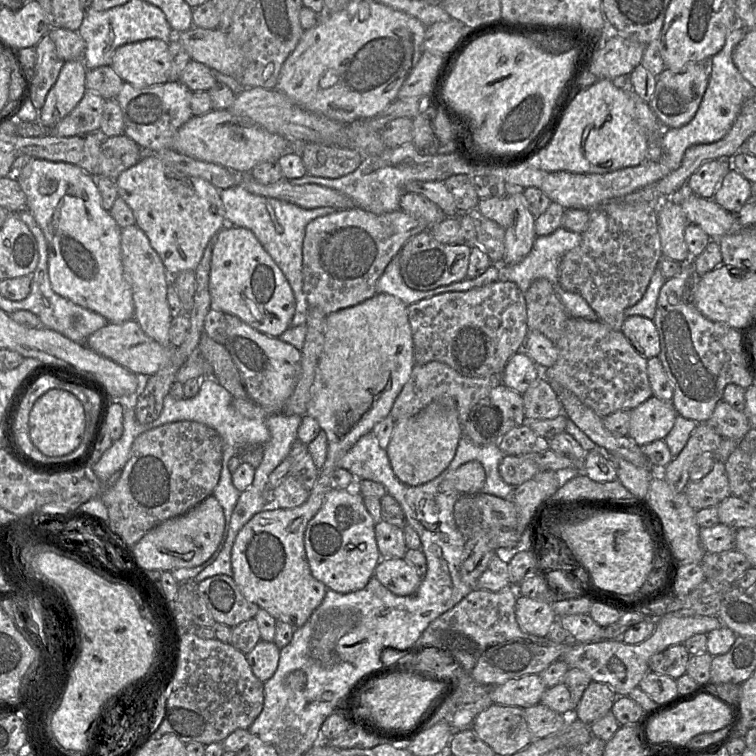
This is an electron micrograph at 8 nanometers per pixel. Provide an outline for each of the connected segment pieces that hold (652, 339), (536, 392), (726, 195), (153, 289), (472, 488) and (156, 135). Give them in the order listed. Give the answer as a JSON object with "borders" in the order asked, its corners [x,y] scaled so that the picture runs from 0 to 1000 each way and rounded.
{"borders":[[[[847,417],[831,418],[821,438],[848,471],[854,475],[870,472],[873,451],[864,423]]],[[[717,497],[690,521],[694,553],[733,554],[743,545],[743,536],[726,504]]],[[[967,222],[956,234],[943,265],[959,278],[975,282],[993,261],[993,241],[978,226]]],[[[180,298],[160,303],[160,340],[164,360],[175,380],[177,422],[189,439],[218,459],[225,459],[225,427],[228,423],[221,398],[221,381],[226,366],[193,310]]],[[[620,610],[594,626],[583,638],[582,648],[590,652],[635,652],[643,636],[643,626],[634,610]]],[[[237,106],[202,114],[179,114],[164,108],[152,130],[163,151],[163,176],[190,201],[228,197],[231,177],[255,153],[251,142],[253,123]]]]}

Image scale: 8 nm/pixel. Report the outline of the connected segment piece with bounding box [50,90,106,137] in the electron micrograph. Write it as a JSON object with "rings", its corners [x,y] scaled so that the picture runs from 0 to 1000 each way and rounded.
{"rings":[[[115,119],[102,140],[66,172],[77,181],[131,176],[139,131]]]}

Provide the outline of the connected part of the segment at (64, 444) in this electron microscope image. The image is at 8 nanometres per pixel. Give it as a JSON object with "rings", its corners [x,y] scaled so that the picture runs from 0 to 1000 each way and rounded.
{"rings":[[[66,515],[45,532],[37,562],[44,589],[60,603],[79,604],[93,601],[106,589],[114,553],[107,532],[95,520],[81,515]]]}

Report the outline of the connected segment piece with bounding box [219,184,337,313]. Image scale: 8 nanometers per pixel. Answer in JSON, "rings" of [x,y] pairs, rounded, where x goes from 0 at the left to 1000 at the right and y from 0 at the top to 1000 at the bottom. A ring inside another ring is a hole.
{"rings":[[[313,243],[291,251],[299,298],[327,302],[337,311],[351,332],[364,345],[378,366],[390,394],[390,405],[406,411],[409,403],[401,386],[399,324],[405,298],[417,288],[446,279],[439,274],[399,275],[390,270],[328,254]]]}

